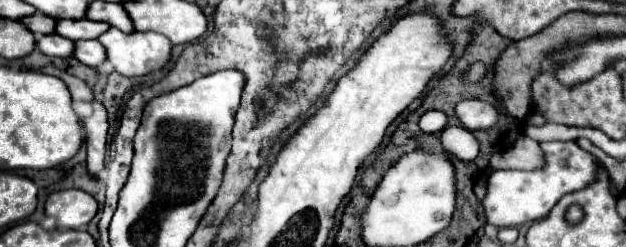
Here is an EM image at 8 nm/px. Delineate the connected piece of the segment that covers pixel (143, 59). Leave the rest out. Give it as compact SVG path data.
M109 28L99 42L107 52L107 60L123 76L143 76L161 70L171 56L171 42L157 32L125 34Z

